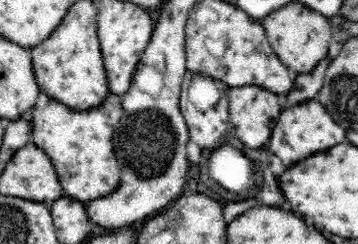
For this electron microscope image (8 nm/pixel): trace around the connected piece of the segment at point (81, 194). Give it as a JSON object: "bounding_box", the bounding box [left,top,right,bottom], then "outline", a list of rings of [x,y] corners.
{"bounding_box":[24,93,122,204],"outline":[[[110,93],[102,104],[89,109],[73,109],[48,98],[42,107],[35,105],[24,115],[25,118],[30,115],[33,142],[43,148],[45,154],[51,158],[65,196],[86,204],[117,188],[118,170],[121,165],[113,149],[113,128],[121,118],[121,100],[122,96]]]}

